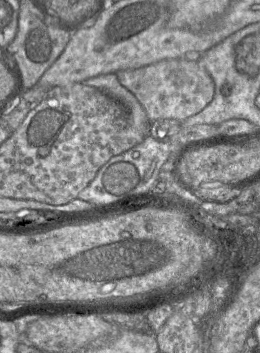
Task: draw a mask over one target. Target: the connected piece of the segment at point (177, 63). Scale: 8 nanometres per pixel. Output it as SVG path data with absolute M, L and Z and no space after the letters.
M165 59L138 69L120 70L116 75L120 84L140 102L150 122L159 119L183 121L203 110L214 96L214 81L196 59Z

